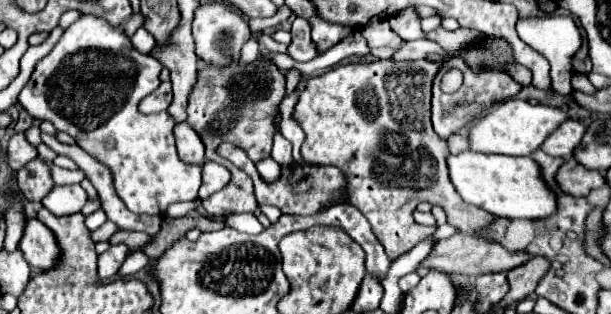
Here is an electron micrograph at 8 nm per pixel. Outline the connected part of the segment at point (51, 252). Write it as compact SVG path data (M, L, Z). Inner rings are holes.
M26 219L24 235L18 247L24 253L24 259L28 261L30 267L44 271L52 269L60 257L60 247L56 243L56 237L38 219Z

